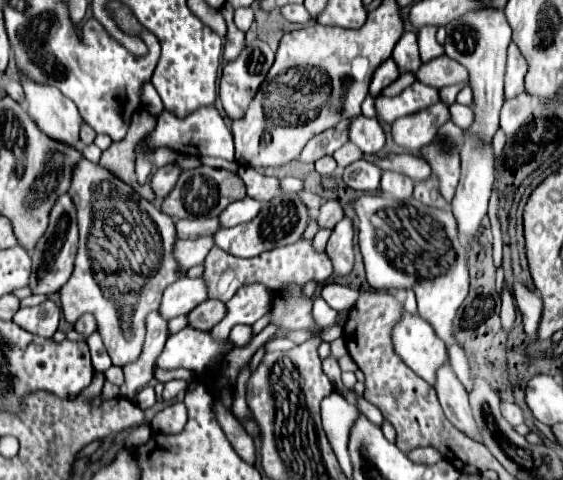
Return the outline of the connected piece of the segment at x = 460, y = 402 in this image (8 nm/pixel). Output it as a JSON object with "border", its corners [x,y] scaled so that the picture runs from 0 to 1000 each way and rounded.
{"border":[[[787,756],[776,773],[773,785],[773,815],[780,827],[780,840],[790,856],[790,869],[822,902],[829,902],[833,910],[840,910],[844,919],[854,919],[851,902],[847,902],[847,885],[844,873],[837,865],[837,848],[829,835],[829,815],[822,806],[822,798],[808,785],[805,769],[798,756]]]}

